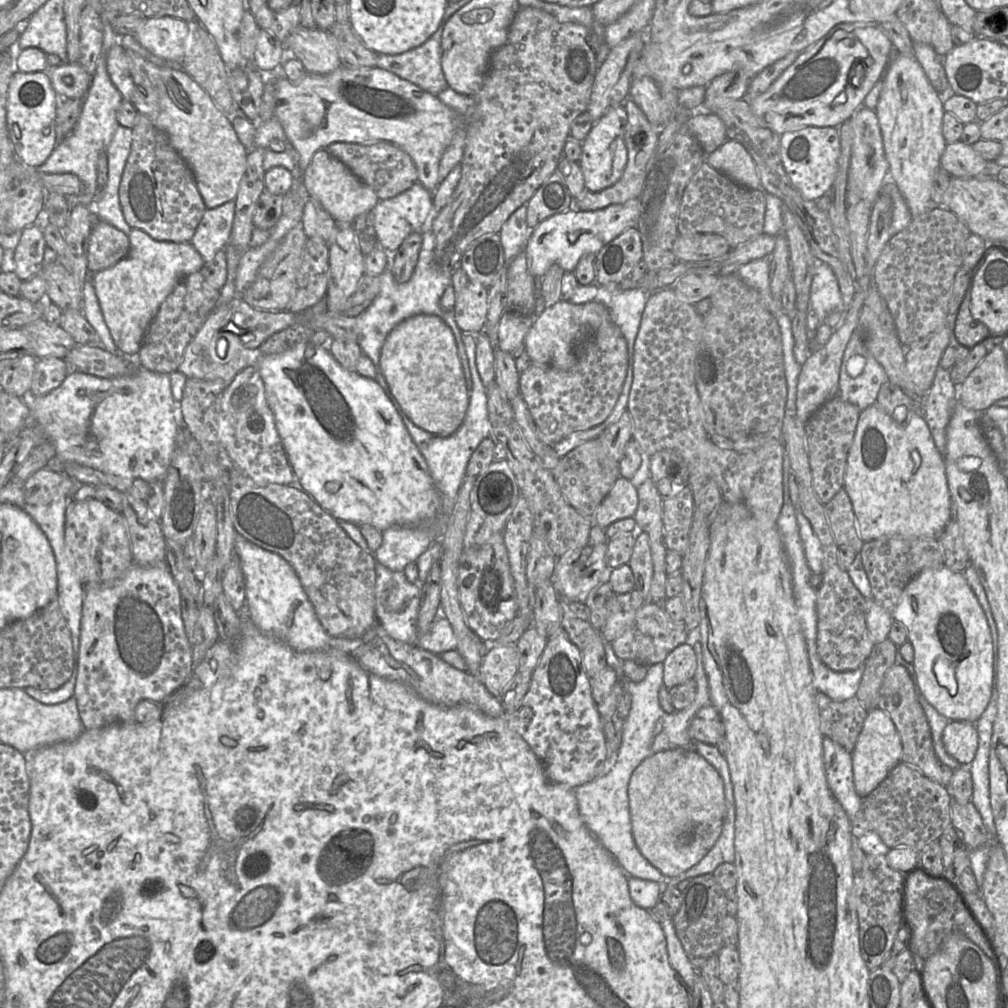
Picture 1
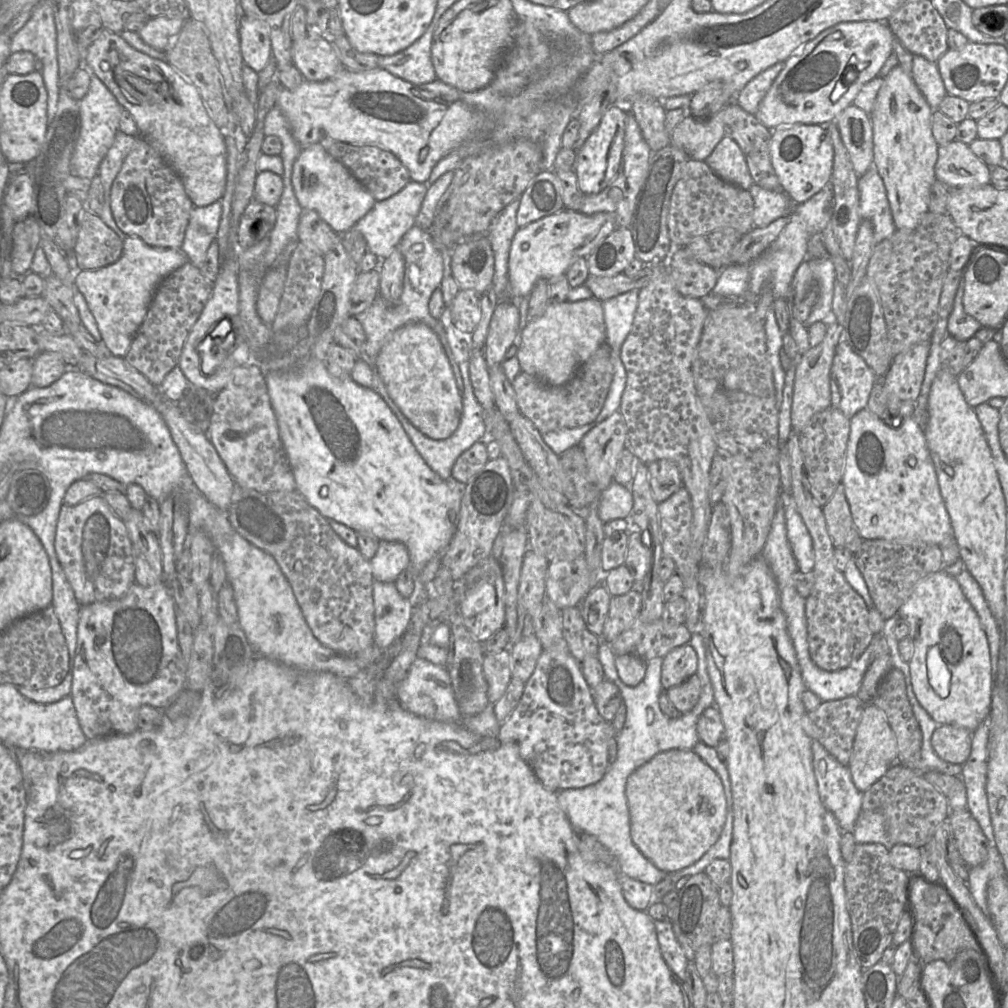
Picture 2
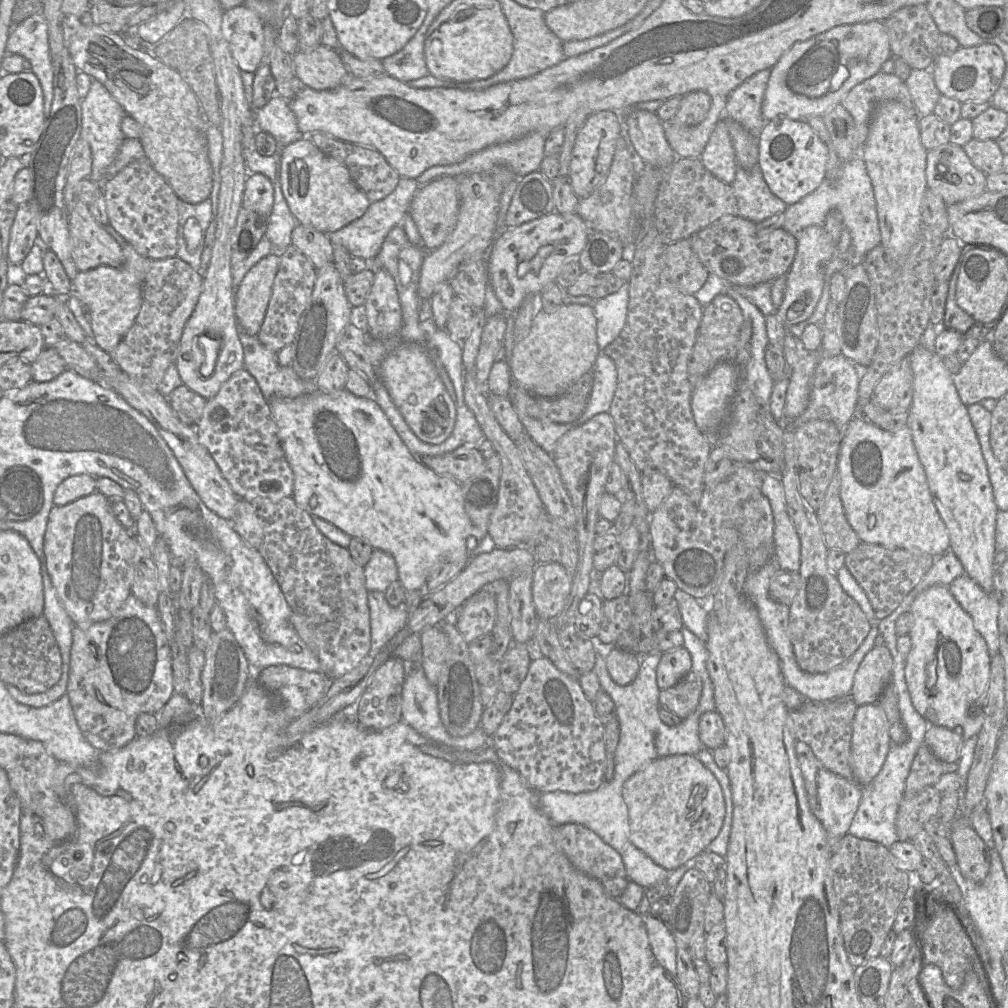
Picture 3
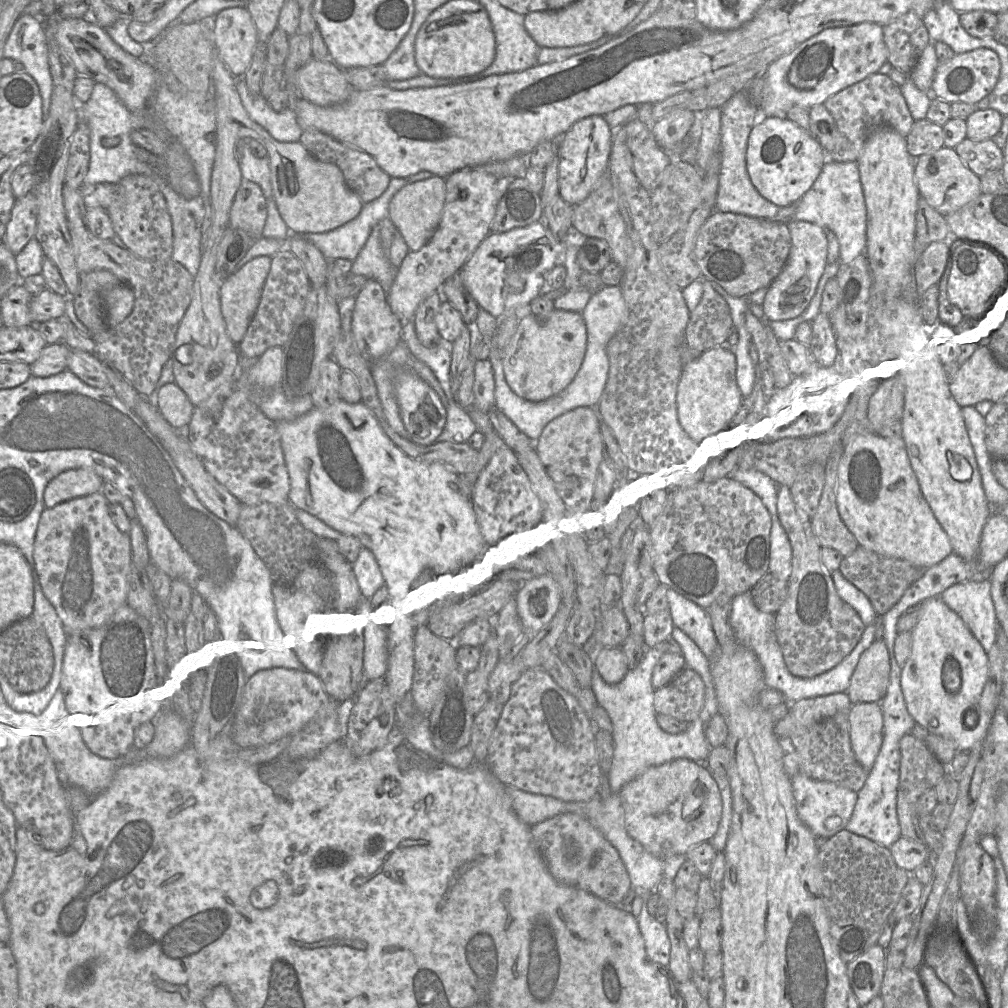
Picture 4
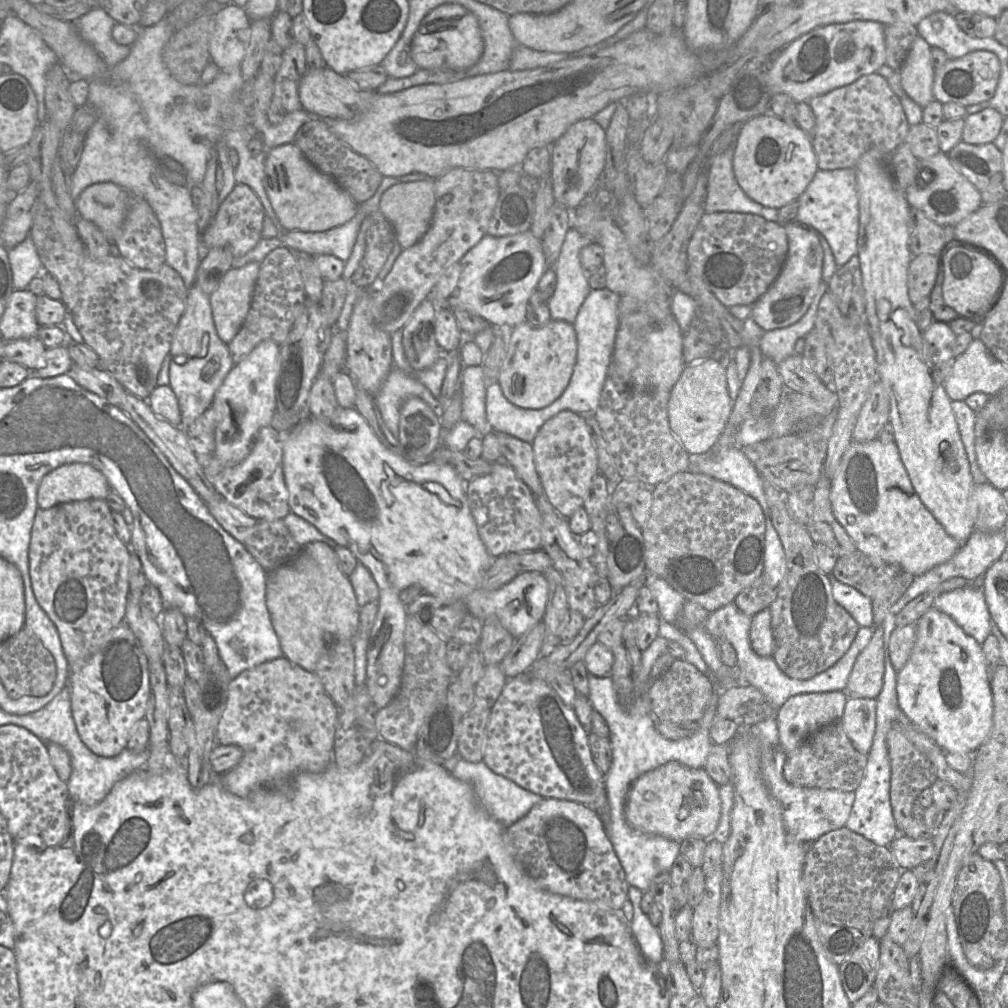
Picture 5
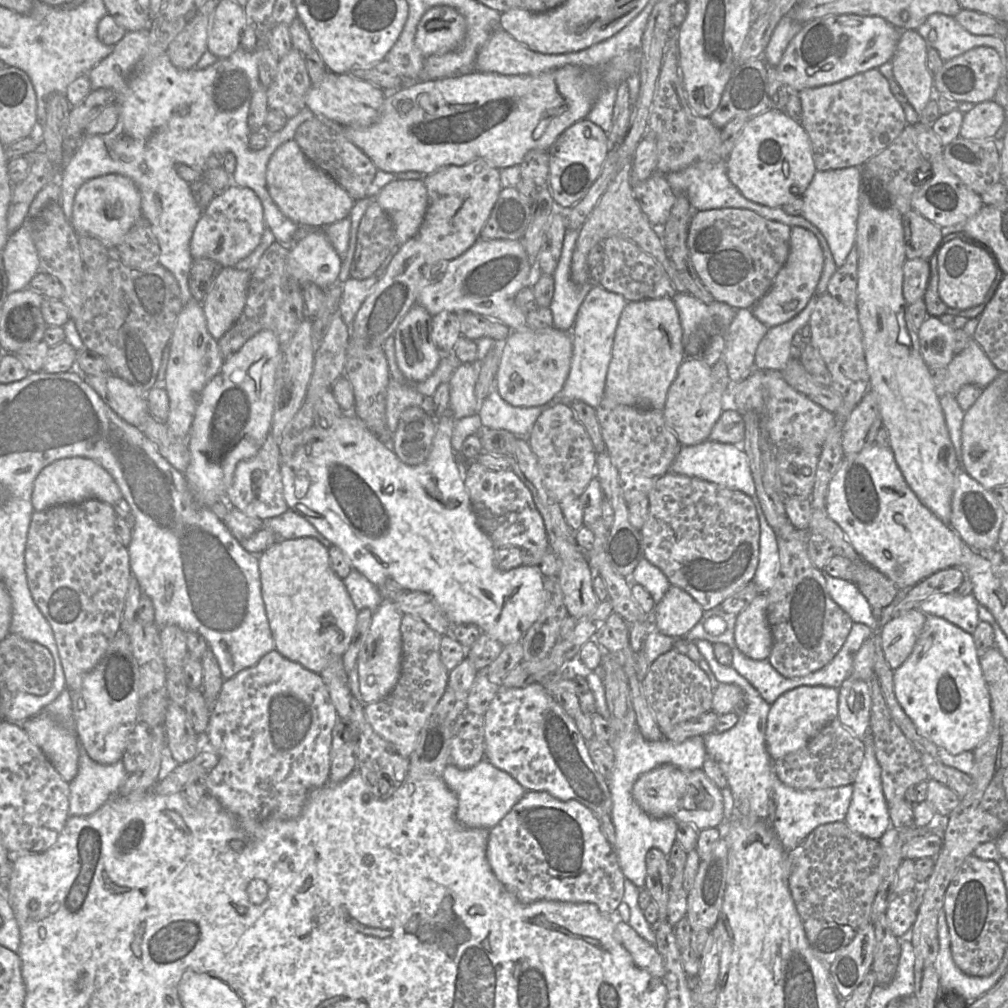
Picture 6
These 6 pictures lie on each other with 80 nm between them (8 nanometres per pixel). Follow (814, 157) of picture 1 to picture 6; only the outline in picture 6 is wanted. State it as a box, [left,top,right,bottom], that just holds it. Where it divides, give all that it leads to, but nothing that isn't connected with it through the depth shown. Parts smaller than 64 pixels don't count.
[727,109,817,208]

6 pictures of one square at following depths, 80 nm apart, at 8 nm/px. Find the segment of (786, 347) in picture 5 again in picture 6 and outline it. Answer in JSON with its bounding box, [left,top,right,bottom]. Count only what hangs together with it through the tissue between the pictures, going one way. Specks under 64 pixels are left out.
[754,295,818,371]

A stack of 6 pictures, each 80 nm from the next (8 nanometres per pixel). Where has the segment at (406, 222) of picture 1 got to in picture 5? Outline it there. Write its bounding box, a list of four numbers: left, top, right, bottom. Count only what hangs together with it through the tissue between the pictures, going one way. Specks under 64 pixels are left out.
[279,177,400,262]

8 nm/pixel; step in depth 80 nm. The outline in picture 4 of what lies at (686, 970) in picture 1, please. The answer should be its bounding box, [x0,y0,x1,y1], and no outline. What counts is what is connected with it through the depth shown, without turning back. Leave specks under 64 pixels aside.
[637,904,671,967]

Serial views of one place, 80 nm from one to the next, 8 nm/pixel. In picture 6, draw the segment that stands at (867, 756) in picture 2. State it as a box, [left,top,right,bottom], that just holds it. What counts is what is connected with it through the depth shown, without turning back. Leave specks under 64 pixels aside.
[837,677,872,739]

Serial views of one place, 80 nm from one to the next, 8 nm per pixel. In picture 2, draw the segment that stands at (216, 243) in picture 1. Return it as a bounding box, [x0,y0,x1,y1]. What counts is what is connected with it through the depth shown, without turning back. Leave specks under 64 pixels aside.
[181,201,222,269]

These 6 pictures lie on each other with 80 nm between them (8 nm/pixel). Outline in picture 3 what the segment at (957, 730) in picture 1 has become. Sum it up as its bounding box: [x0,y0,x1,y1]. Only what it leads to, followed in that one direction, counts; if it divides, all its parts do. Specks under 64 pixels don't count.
[925,725,965,763]

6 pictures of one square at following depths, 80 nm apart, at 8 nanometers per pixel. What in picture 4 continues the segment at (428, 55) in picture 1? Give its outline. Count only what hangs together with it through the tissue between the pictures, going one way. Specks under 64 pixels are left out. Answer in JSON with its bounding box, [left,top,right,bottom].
[383,14,421,80]

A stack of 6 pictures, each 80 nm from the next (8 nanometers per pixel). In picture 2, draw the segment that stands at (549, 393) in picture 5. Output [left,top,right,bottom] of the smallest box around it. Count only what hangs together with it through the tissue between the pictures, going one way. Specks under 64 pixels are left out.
[516,298,606,386]

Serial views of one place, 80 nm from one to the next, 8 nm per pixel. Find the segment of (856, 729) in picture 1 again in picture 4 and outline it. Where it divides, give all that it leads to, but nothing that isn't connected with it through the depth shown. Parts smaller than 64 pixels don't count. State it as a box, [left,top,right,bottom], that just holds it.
[774,712,868,792]

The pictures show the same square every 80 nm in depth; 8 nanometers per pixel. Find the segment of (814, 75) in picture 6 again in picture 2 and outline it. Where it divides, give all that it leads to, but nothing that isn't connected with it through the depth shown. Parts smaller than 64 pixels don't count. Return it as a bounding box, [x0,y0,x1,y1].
[756,21,894,129]

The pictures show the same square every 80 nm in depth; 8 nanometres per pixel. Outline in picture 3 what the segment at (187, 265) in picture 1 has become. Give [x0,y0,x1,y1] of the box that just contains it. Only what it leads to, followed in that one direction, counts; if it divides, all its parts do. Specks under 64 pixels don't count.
[73,243,149,353]

